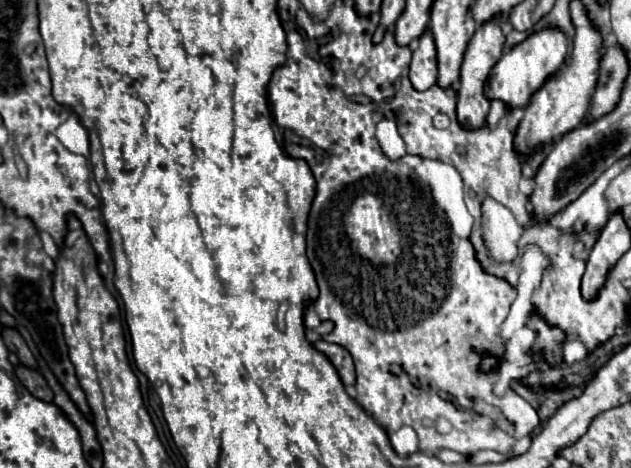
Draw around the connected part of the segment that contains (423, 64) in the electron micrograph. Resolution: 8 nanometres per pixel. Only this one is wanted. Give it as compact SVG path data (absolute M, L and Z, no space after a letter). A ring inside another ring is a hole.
M426 29L418 39L418 49L412 55L410 63L410 81L414 89L426 91L438 81L438 61L436 61L436 45L432 31Z

